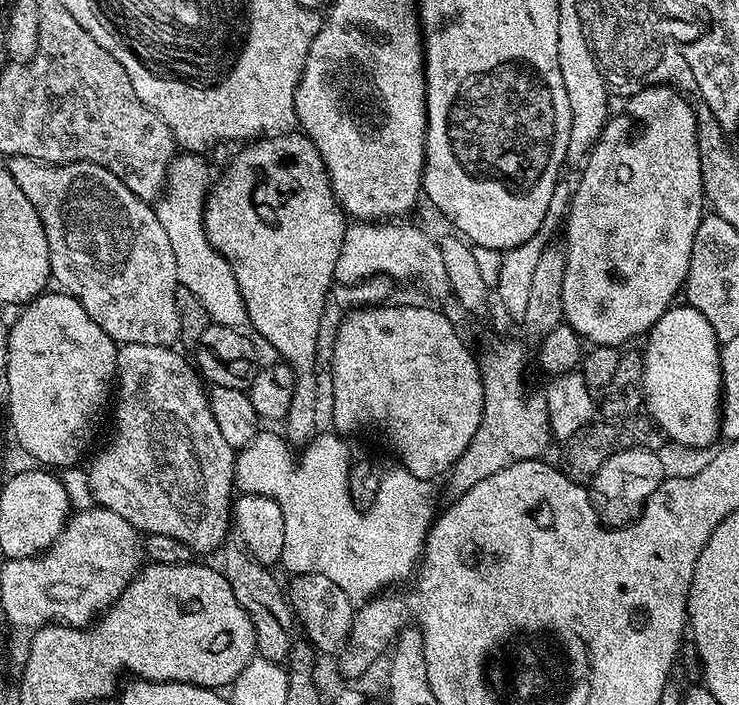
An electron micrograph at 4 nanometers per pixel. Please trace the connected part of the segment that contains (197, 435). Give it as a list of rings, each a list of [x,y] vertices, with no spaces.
[[[122,344],[116,350],[116,379],[114,388],[114,408],[116,404],[116,429],[112,432],[112,441],[101,450],[93,462],[92,468],[87,469],[90,490],[95,503],[106,510],[114,510],[114,514],[122,514],[130,526],[134,526],[142,534],[166,534],[170,538],[178,538],[193,553],[212,552],[216,547],[229,539],[230,521],[232,520],[232,506],[234,503],[234,489],[236,487],[235,468],[237,453],[222,438],[222,430],[218,430],[218,422],[214,422],[214,414],[208,405],[208,392],[198,375],[197,369],[188,364],[176,353],[172,346],[146,346],[145,344]]]

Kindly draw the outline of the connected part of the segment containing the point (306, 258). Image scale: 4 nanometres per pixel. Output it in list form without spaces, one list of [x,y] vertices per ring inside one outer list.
[[[289,130],[279,134],[268,134],[263,138],[256,138],[251,142],[245,143],[241,148],[244,149],[229,162],[228,169],[220,176],[220,181],[217,179],[211,185],[211,191],[204,206],[204,226],[208,240],[214,246],[214,250],[218,250],[218,254],[222,254],[222,258],[226,258],[226,262],[230,262],[230,270],[234,270],[234,278],[238,282],[238,290],[242,294],[242,302],[246,306],[246,314],[252,323],[252,332],[255,335],[266,338],[266,342],[270,342],[270,346],[274,346],[277,357],[283,363],[289,364],[293,372],[296,373],[294,398],[290,398],[290,410],[283,418],[282,427],[284,427],[284,430],[282,429],[282,432],[288,444],[304,446],[318,432],[318,428],[316,428],[316,411],[320,408],[320,384],[316,381],[316,376],[312,371],[316,368],[316,351],[320,348],[320,323],[324,320],[324,307],[329,307],[330,293],[338,276],[336,267],[338,266],[338,254],[342,250],[342,238],[344,237],[346,227],[346,212],[345,209],[340,207],[334,190],[330,186],[330,178],[328,177],[326,166],[322,162],[322,154],[318,154],[314,142],[310,142],[310,138],[305,136],[303,132]]]

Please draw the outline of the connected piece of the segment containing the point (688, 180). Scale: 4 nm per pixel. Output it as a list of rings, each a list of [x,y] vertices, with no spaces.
[[[657,86],[655,88],[644,88],[640,92],[635,92],[633,96],[627,97],[623,101],[624,109],[620,113],[613,115],[609,119],[608,124],[602,130],[602,134],[598,138],[598,142],[592,147],[592,152],[588,156],[588,161],[584,164],[582,171],[579,173],[580,181],[576,184],[576,193],[572,196],[572,205],[568,208],[568,244],[566,243],[566,251],[564,257],[566,258],[566,279],[562,282],[562,306],[564,307],[564,320],[571,326],[578,335],[583,338],[589,345],[595,346],[598,344],[605,344],[611,348],[617,346],[624,346],[627,340],[632,340],[635,336],[643,337],[645,334],[652,331],[652,327],[658,322],[658,318],[662,318],[662,314],[666,314],[668,309],[673,307],[672,300],[677,295],[681,295],[684,283],[688,277],[690,270],[690,250],[694,246],[694,234],[698,234],[698,226],[701,218],[706,215],[706,201],[704,198],[704,187],[702,186],[702,162],[698,154],[698,140],[696,138],[696,110],[690,103],[688,105],[687,95],[681,94],[677,89],[671,86]]]

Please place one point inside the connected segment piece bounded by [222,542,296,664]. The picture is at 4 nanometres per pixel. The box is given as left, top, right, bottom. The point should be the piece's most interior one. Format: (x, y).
(259, 593)

